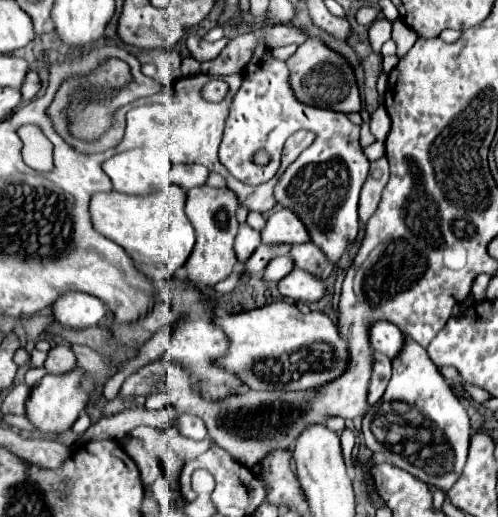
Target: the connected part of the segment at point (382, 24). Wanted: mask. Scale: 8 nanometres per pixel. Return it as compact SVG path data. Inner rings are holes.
M378 18L370 24L370 30L368 30L368 38L370 38L370 44L372 44L372 50L376 54L380 54L380 48L386 40L390 40L390 22L386 18Z

